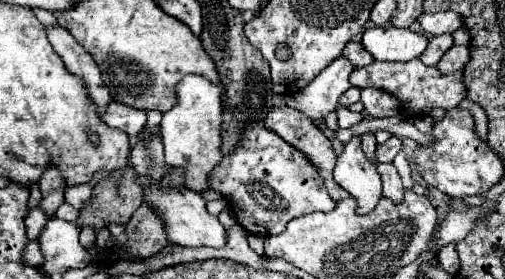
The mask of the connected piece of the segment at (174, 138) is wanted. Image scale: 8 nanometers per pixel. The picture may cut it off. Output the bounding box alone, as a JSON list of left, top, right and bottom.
[160,74,224,192]

